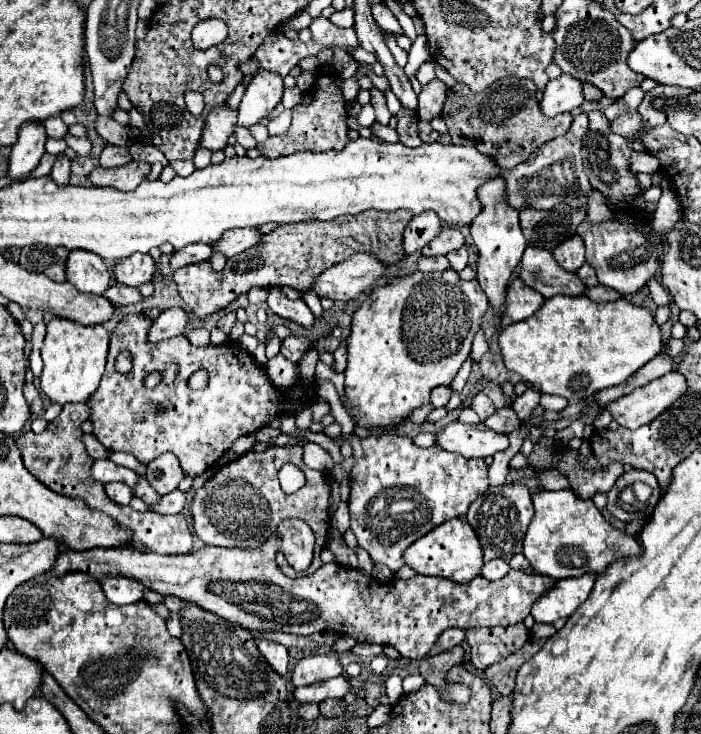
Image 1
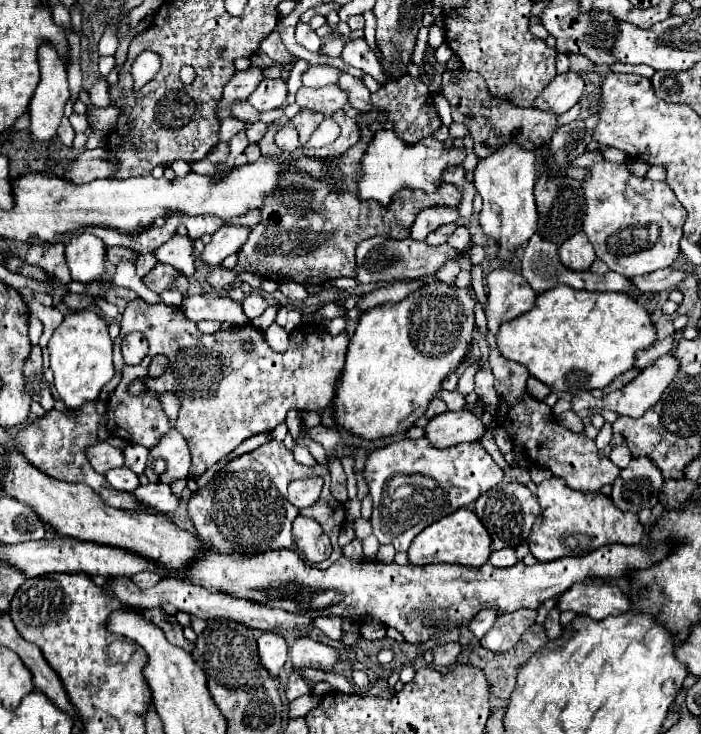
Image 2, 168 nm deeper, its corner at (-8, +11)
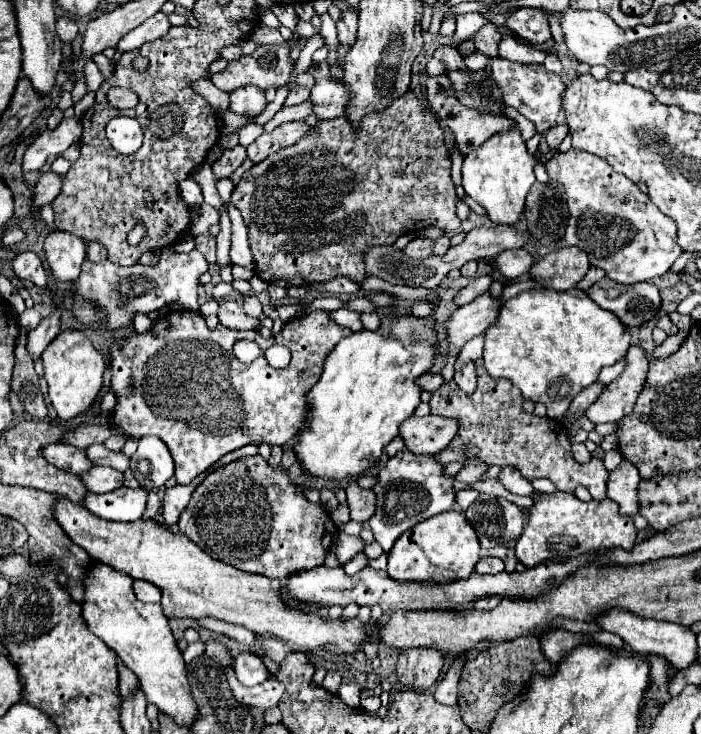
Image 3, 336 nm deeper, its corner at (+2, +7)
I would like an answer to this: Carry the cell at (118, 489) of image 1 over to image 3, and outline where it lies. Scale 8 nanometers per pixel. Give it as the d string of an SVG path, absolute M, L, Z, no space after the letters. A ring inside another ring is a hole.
M93 466L89 472L81 474L81 478L89 488L89 492L95 492L95 494L113 492L123 486L123 472L117 472L107 466Z

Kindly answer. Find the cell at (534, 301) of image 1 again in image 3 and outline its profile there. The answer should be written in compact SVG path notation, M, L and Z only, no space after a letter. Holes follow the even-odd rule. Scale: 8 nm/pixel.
M489 292L477 296L473 302L457 308L457 312L453 312L449 316L447 324L447 332L449 332L449 362L447 366L441 370L445 380L453 380L453 362L455 356L459 354L459 348L469 342L471 338L483 334L489 326L493 326L497 322L499 310L501 310L503 302L499 298L493 298Z

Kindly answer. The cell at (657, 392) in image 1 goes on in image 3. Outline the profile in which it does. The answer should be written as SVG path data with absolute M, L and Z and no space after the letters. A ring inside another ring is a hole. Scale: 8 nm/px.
M635 344L627 352L627 368L625 372L613 380L605 392L585 410L585 416L593 422L619 422L623 416L633 412L635 400L645 386L649 372L649 358L645 350Z

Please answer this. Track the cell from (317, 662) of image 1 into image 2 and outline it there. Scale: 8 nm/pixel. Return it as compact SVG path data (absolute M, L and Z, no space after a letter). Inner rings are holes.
M297 638L289 650L289 660L295 668L311 666L319 670L331 670L337 658L339 654L335 648L315 642L311 638Z

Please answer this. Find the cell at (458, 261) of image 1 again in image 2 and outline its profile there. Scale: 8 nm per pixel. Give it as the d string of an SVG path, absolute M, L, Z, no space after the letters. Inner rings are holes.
M457 226L455 232L449 238L449 244L441 246L429 246L425 242L417 242L413 238L405 240L389 240L389 238L369 238L363 240L357 248L357 276L355 280L359 284L369 284L369 282L409 282L409 280L425 280L425 278L435 278L437 270L445 262L455 262L461 258L461 250L469 244L471 234L465 226Z

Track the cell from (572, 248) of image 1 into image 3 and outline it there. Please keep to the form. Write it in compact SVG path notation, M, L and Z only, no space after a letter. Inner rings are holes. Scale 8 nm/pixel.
M565 246L549 252L545 258L533 264L529 276L537 280L539 286L551 290L573 288L589 270L587 254L577 246Z

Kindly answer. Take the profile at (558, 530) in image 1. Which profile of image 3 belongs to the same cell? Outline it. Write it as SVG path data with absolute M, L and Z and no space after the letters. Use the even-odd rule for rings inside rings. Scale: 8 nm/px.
M571 492L533 494L533 506L529 508L529 522L517 540L515 556L527 568L533 568L545 560L565 562L587 552L603 552L607 548L631 550L637 538L637 528L631 518L621 516L617 504L605 498L601 502L581 502Z

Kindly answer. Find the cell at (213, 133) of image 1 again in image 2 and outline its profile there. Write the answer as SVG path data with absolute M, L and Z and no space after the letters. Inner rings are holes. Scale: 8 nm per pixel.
M249 66L243 72L235 72L235 76L231 76L231 80L225 84L225 92L223 92L223 100L219 104L217 116L225 118L235 100L247 100L247 96L257 88L257 84L263 78L265 78L263 68L257 68L257 66Z

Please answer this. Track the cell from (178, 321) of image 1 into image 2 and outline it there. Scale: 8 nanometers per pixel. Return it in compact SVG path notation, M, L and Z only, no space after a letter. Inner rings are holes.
M197 294L185 298L181 310L191 322L217 320L217 322L229 322L231 326L249 324L249 318L245 316L241 302L233 302L231 298L213 298L209 294L205 296Z

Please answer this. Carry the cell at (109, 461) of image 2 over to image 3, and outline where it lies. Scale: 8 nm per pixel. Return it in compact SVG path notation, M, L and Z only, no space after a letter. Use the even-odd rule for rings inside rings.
M61 442L45 446L43 456L47 458L49 464L53 464L65 472L73 472L73 474L83 474L93 466L93 464L89 464L89 458L85 456L85 452L81 448L61 444Z

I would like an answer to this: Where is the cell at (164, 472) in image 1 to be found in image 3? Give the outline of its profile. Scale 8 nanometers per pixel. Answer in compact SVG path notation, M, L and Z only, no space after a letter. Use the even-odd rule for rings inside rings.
M157 436L141 438L137 452L131 456L131 472L141 488L163 488L163 484L175 474L171 452L163 440Z

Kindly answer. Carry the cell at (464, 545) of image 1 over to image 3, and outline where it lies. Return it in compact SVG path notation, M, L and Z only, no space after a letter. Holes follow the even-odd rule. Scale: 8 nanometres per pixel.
M449 510L441 516L433 516L417 528L411 528L397 540L393 546L393 552L389 552L389 566L387 574L395 580L419 580L419 582L453 582L453 580L465 580L475 570L475 564L479 562L479 540L473 530L473 526L467 522L463 512Z

